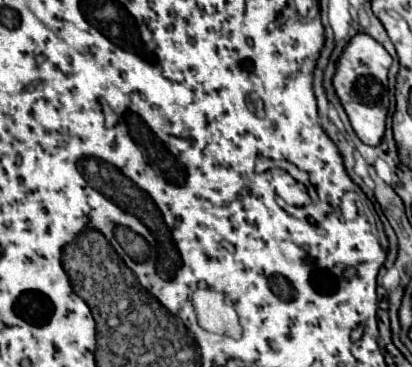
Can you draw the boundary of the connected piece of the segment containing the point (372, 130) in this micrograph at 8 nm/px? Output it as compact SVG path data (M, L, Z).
M358 32L356 36L352 36L336 62L336 72L332 78L336 96L342 108L346 110L356 136L368 146L378 146L384 136L386 114L388 114L388 68L390 64L392 64L390 54L384 50L380 42L376 42L366 32Z

